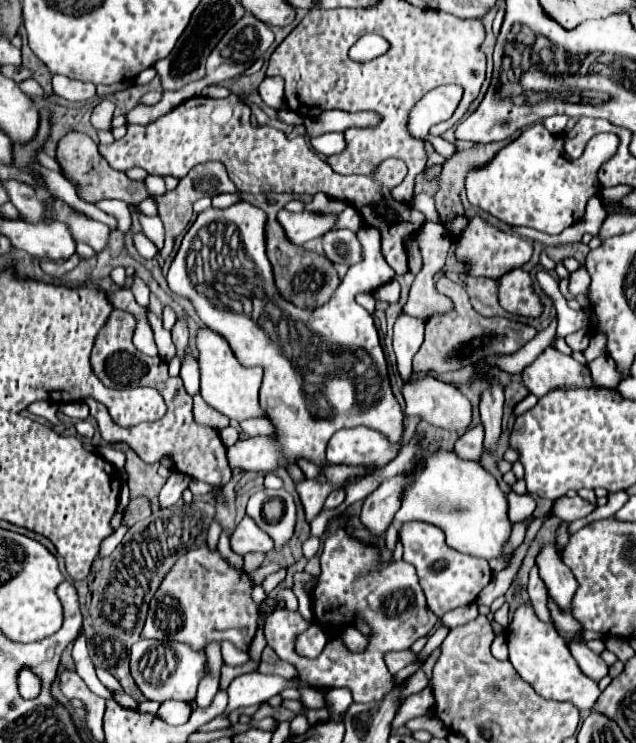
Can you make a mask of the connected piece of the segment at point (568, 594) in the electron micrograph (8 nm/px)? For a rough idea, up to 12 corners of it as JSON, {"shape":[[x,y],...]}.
{"shape":[[555,542],[541,546],[535,564],[559,608],[571,612],[577,590]]}

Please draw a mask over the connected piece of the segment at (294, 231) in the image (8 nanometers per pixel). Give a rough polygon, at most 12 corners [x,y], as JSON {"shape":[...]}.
{"shape":[[281,210],[277,220],[289,242],[301,246],[323,236],[337,216],[293,214]]}

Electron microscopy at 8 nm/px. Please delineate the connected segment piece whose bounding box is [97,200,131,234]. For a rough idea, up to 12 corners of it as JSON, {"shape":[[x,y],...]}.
{"shape":[[101,200],[97,206],[117,216],[119,230],[131,232],[131,212],[121,200]]}

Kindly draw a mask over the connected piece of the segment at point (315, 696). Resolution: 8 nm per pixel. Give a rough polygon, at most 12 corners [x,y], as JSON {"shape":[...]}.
{"shape":[[311,688],[299,690],[307,708],[327,708],[325,696]]}

